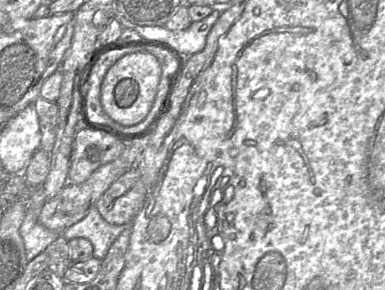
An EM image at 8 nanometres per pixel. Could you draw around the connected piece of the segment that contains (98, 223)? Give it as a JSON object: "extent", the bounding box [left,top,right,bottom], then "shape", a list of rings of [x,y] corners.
{"extent":[62,207,126,261],"shape":[[[91,207],[86,216],[62,232],[67,239],[86,238],[93,245],[93,256],[101,261],[126,225],[114,225],[104,220],[97,207]]]}

